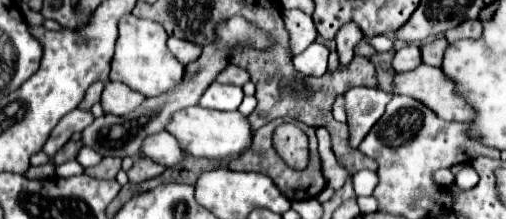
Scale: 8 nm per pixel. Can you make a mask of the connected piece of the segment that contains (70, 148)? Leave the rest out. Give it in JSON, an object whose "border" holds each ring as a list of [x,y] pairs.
{"border":[[[69,140],[69,142],[55,154],[53,162],[55,162],[55,164],[63,164],[63,162],[67,162],[67,160],[73,160],[81,148],[83,148],[83,142],[81,142],[81,140],[79,140],[79,142]]]}

